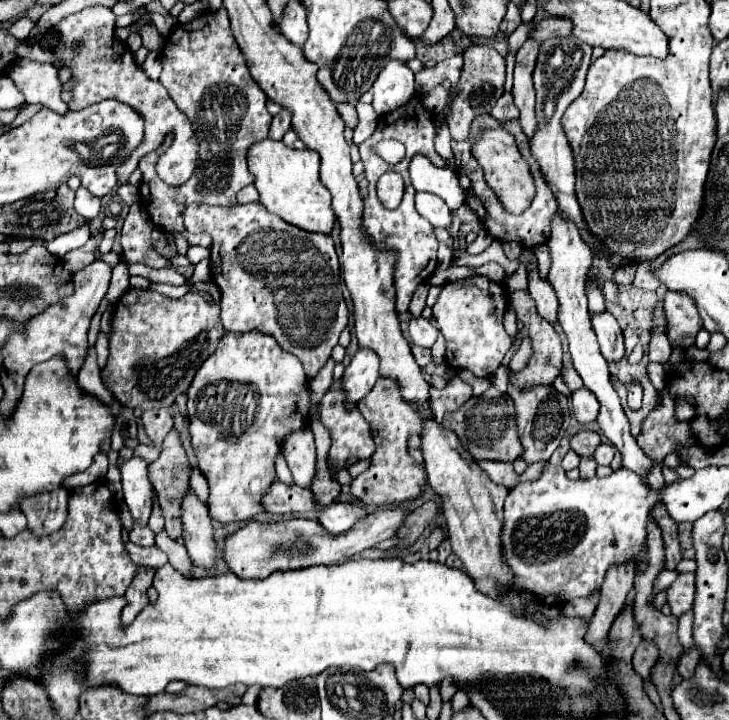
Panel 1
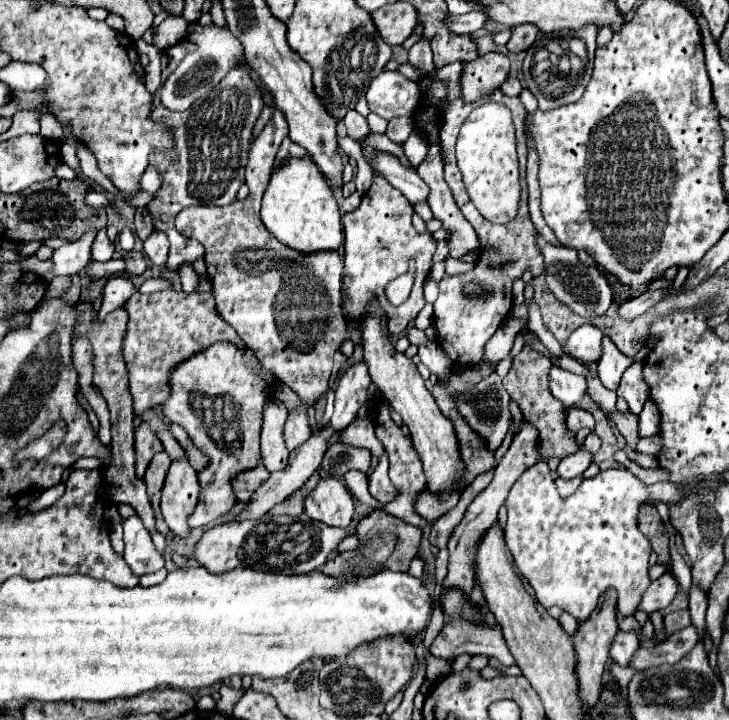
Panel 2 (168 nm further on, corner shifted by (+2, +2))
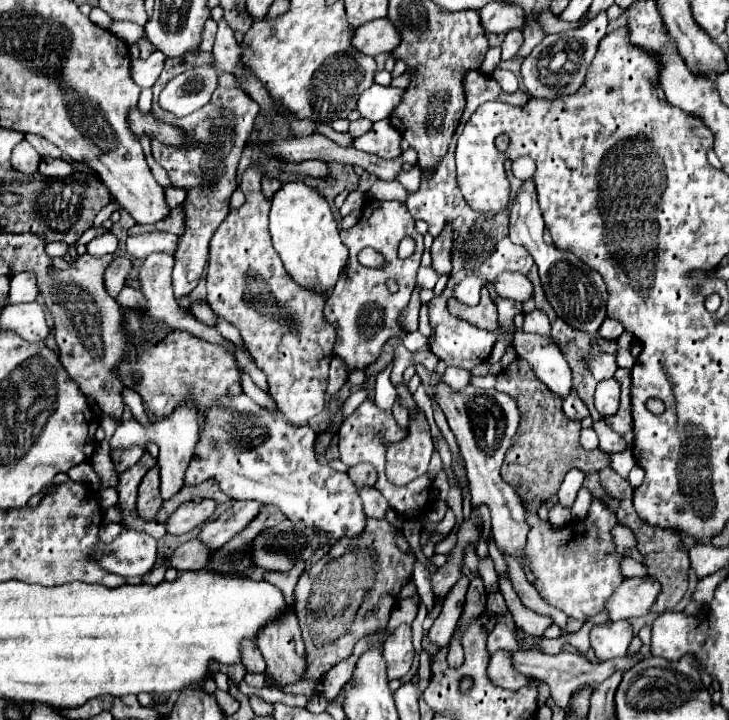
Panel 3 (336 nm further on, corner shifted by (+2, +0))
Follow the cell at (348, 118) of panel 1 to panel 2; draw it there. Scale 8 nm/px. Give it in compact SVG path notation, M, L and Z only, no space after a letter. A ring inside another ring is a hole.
M351 109L341 121L347 127L347 135L353 137L353 139L361 139L361 137L365 137L369 133L369 127L367 127L365 117L361 117L355 109Z

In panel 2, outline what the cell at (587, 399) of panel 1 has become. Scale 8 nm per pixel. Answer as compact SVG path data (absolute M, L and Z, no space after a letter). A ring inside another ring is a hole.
M553 367L549 377L551 377L551 393L565 407L577 405L587 393L587 379L581 377L581 375L575 375L575 373L569 373L565 369Z

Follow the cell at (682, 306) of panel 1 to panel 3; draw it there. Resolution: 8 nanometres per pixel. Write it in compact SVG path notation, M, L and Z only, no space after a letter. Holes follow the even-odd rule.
M607 319L607 321L599 327L597 335L599 335L601 339L613 341L613 339L617 339L623 331L625 331L625 329L623 329L623 325L619 325L619 321L611 321L611 319Z

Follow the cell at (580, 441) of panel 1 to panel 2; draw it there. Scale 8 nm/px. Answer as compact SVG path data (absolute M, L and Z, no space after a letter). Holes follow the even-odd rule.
M569 407L567 409L567 429L571 433L577 433L581 429L589 429L593 431L595 429L595 419L591 413L583 411L583 409L577 409L577 407Z

